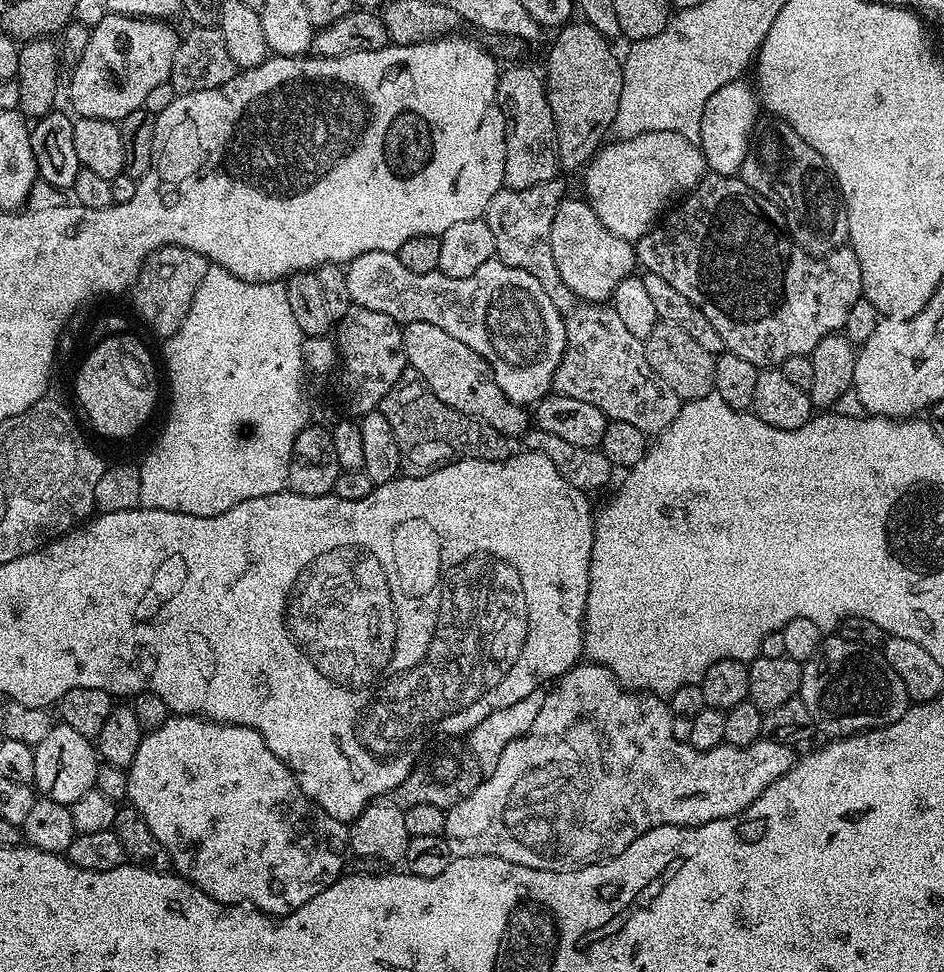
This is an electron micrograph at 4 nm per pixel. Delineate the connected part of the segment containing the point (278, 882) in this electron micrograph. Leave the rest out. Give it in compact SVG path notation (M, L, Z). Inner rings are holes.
M169 715L165 724L151 729L141 735L138 754L134 754L134 762L126 770L128 773L128 795L131 807L150 826L150 834L154 834L161 849L172 859L177 873L183 876L189 884L202 889L209 898L225 906L251 906L255 911L265 913L273 918L288 916L296 912L310 898L314 898L322 890L339 880L345 871L344 863L350 857L348 847L348 824L343 820L330 818L319 806L300 788L292 771L266 746L266 742L253 728L239 728L236 724L218 724L199 716Z

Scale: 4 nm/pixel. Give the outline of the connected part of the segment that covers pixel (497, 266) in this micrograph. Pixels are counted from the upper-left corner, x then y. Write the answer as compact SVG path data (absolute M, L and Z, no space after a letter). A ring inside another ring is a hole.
M367 252L348 261L346 286L355 307L390 314L390 318L399 320L401 325L412 324L415 320L430 322L446 330L446 334L458 338L458 342L466 342L470 350L474 350L492 367L502 394L516 404L535 406L552 392L552 379L564 357L568 339L562 318L554 302L550 302L550 294L542 290L542 282L538 282L534 274L526 274L526 270L518 270L498 258L486 261L466 278L450 278L439 270L430 274L413 274L402 266L395 252Z

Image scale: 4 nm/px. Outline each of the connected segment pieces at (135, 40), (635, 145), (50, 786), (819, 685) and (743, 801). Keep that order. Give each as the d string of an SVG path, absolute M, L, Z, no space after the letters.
M104 16L90 31L90 46L86 46L82 62L71 69L72 81L68 84L71 111L77 117L119 122L126 114L143 108L146 96L156 86L169 83L182 41L168 24L171 23L135 16Z
M646 132L601 147L583 173L583 195L606 230L635 242L652 229L673 201L691 192L705 175L704 155L693 141L681 133Z
M60 722L34 747L34 788L41 797L70 806L82 798L82 794L95 788L98 753L89 737L78 734L78 730L70 730L70 726Z
M828 634L823 637L818 650L802 664L804 673L800 683L798 699L806 702L806 710L810 710L810 718L817 733L825 732L828 738L854 736L858 732L871 732L874 728L885 728L910 707L908 691L902 678L885 662L883 655L875 648L867 648L858 642L850 642L839 634Z
M591 662L577 663L563 676L555 681L556 689L549 691L542 702L542 708L530 730L522 737L510 741L502 752L498 768L493 773L485 775L465 800L460 800L453 808L447 809L448 817L444 827L444 840L450 846L453 857L458 856L493 856L506 862L514 862L528 868L541 868L558 872L583 866L597 858L611 858L630 846L638 838L642 838L650 830L662 826L678 826L679 828L694 828L698 824L714 822L727 816L737 816L745 812L752 803L765 792L773 782L782 778L794 766L793 749L776 740L761 738L755 744L745 748L735 748L732 744L719 744L714 750L695 752L692 745L674 738L671 719L666 718L666 704L659 696L647 692L629 690L616 683L611 672L598 664Z

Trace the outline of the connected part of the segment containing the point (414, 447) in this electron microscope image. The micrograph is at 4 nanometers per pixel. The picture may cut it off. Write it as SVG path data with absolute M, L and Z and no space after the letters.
M419 378L408 379L401 379L399 384L395 384L386 394L386 398L382 398L378 409L386 418L386 422L390 422L390 430L394 430L400 459L407 475L429 476L432 472L437 472L439 468L445 468L447 464L457 464L459 460L481 460L482 462L499 464L501 460L512 459L514 455L513 441L509 437L494 430L494 426L490 426L478 418L467 416L446 406L446 402L442 402L442 398L438 398L438 394L434 394L428 389L428 385L423 380Z

